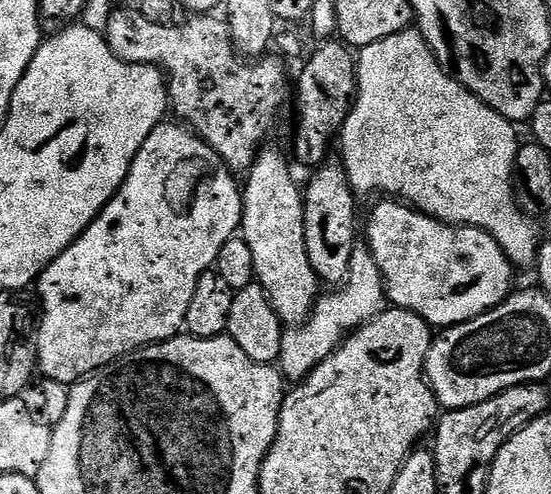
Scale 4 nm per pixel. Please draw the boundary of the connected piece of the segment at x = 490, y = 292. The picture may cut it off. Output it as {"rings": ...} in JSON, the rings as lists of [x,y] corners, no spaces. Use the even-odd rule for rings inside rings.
{"rings":[[[390,197],[384,198],[383,203],[379,203],[371,211],[371,216],[367,219],[367,240],[366,246],[369,248],[371,256],[377,261],[379,272],[383,278],[383,286],[385,288],[385,295],[394,306],[405,309],[406,311],[415,311],[420,315],[426,323],[431,324],[435,329],[446,329],[449,327],[456,327],[470,319],[476,319],[484,315],[489,309],[493,309],[497,305],[501,305],[513,294],[513,286],[511,282],[514,281],[516,272],[507,255],[502,251],[501,245],[492,237],[489,232],[482,231],[479,228],[473,227],[457,227],[454,223],[443,223],[440,219],[429,217],[425,213],[416,211],[414,207],[408,207],[402,201],[396,201]]]}

